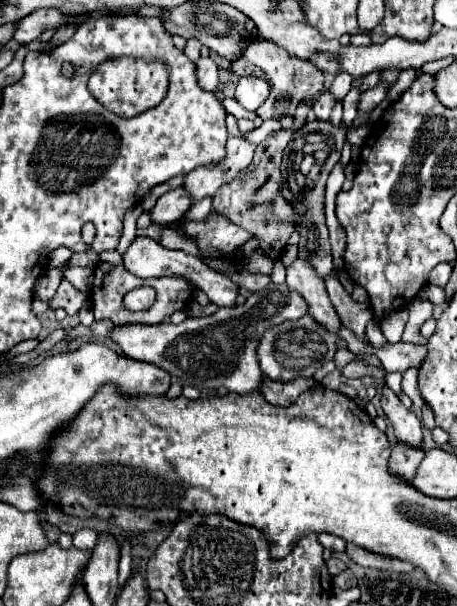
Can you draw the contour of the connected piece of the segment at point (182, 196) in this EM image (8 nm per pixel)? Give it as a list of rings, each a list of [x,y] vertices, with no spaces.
[[[184,187],[168,191],[166,195],[162,195],[154,209],[150,211],[150,221],[158,227],[168,227],[172,223],[176,223],[178,219],[182,219],[182,215],[190,209],[190,197],[184,191]]]

